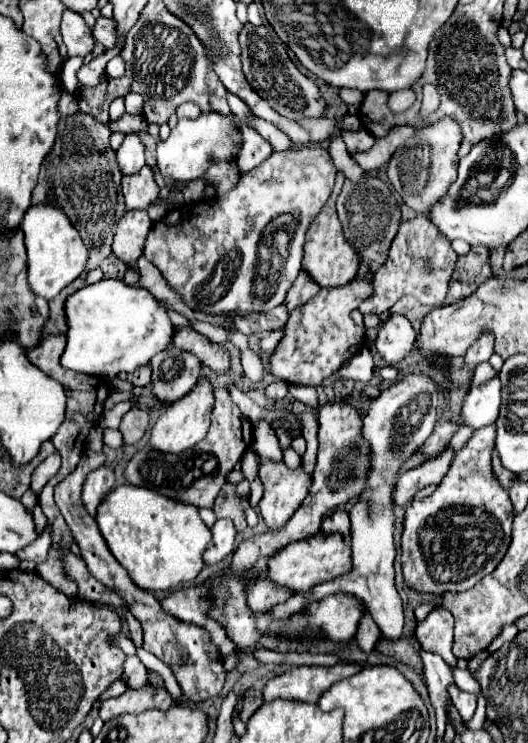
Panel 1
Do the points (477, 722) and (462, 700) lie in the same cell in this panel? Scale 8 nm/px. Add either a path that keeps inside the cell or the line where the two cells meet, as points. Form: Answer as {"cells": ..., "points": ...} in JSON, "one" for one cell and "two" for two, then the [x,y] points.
{"cells":"two","points":[[465,722],[471,720],[473,714],[475,713],[477,697]]}

